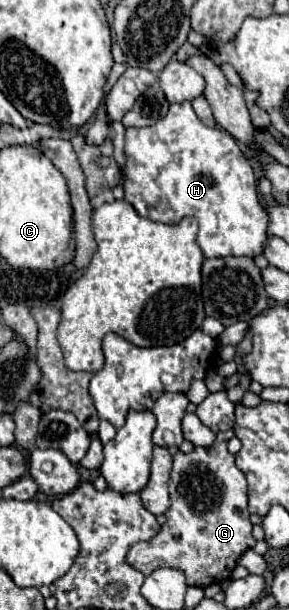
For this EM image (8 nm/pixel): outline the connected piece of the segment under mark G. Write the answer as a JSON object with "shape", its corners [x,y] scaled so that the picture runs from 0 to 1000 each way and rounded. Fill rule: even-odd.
{"shape":[[[792,703],[758,708],[730,733],[675,733],[675,739],[661,743],[599,746],[599,769],[585,785],[592,831],[571,841],[578,854],[529,884],[467,890],[446,900],[433,920],[460,933],[488,936],[495,943],[522,943],[536,933],[599,930],[640,943],[647,959],[675,962],[716,962],[730,956],[765,956],[772,949],[799,946],[820,916],[882,893],[882,884],[869,877],[862,838],[855,838],[855,789],[848,779],[820,769],[813,749],[785,734],[785,725],[806,716],[813,716],[810,703]]]}

